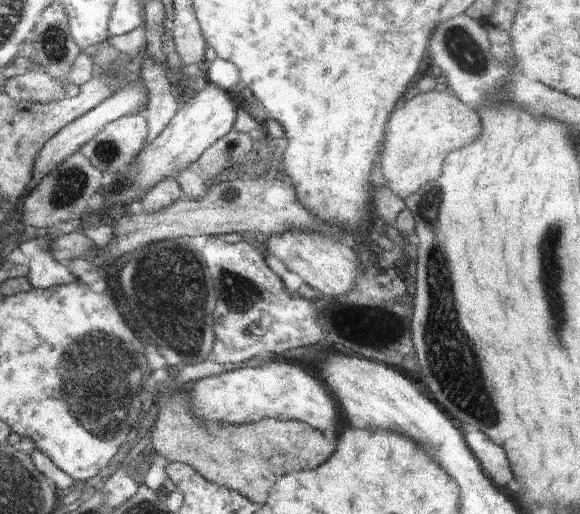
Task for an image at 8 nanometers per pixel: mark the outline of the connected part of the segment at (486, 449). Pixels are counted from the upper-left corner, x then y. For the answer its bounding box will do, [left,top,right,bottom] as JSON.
[466,432,512,487]

